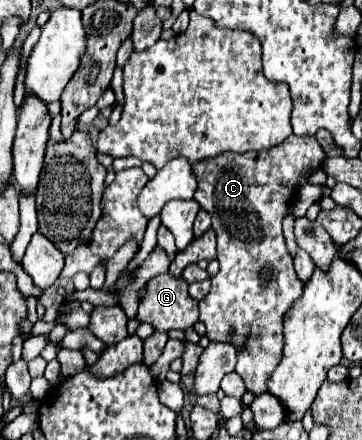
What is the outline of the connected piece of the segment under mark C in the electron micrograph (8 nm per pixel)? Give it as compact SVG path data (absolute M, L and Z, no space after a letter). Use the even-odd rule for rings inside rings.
M289 135L281 145L263 151L247 151L247 153L221 153L219 157L211 157L211 161L199 161L193 165L193 173L197 177L195 201L211 213L213 231L217 233L217 259L221 263L221 271L211 279L211 291L205 299L199 301L201 321L207 327L207 337L219 341L231 341L239 351L239 371L247 389L255 395L267 391L267 379L273 369L279 365L283 357L283 319L285 313L293 307L293 303L301 297L303 285L295 275L293 259L287 253L283 239L283 217L287 211L287 201L295 199L295 189L299 187L301 177L313 175L325 161L325 153L315 137L297 137ZM263 269L271 271L271 279L267 285L261 285ZM235 327L235 335L229 335L229 329Z

